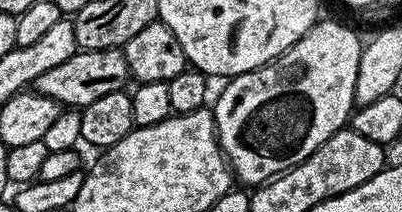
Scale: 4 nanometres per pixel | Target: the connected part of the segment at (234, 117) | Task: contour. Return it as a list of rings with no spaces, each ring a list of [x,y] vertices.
[[[319,20],[315,22],[314,27],[300,39],[296,44],[292,44],[292,48],[288,48],[279,58],[260,67],[259,70],[249,70],[243,74],[237,74],[235,78],[229,79],[225,83],[226,86],[218,94],[214,106],[212,102],[212,113],[214,116],[214,127],[218,133],[218,147],[221,148],[223,156],[226,157],[226,163],[230,166],[233,177],[238,178],[243,187],[257,188],[264,182],[270,181],[283,174],[285,170],[291,170],[296,164],[300,164],[304,160],[308,160],[308,156],[312,156],[312,152],[316,152],[316,148],[320,148],[320,144],[324,144],[324,140],[331,138],[336,131],[343,129],[351,121],[352,111],[355,109],[354,93],[356,92],[356,68],[360,68],[360,56],[362,55],[363,39],[358,39],[358,34],[354,30],[349,30],[342,22],[325,22]]]

